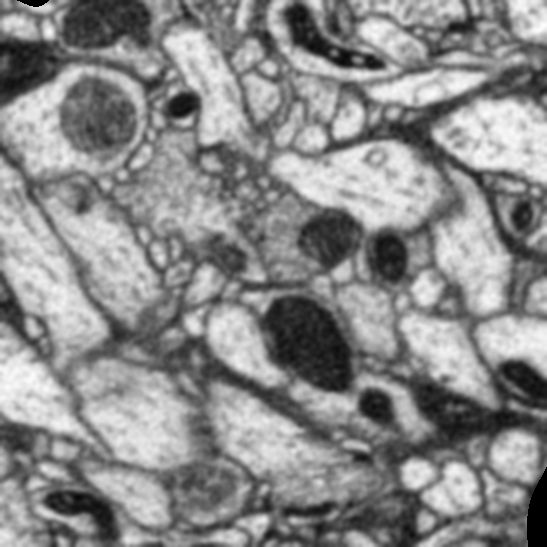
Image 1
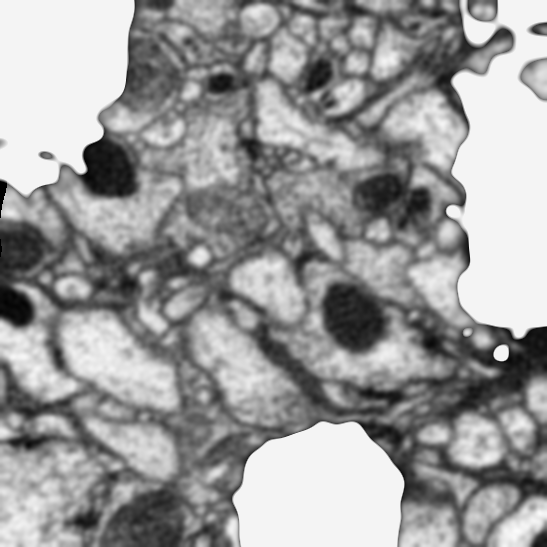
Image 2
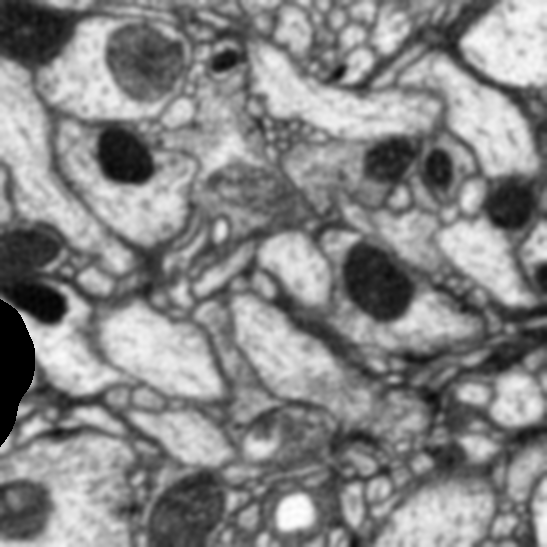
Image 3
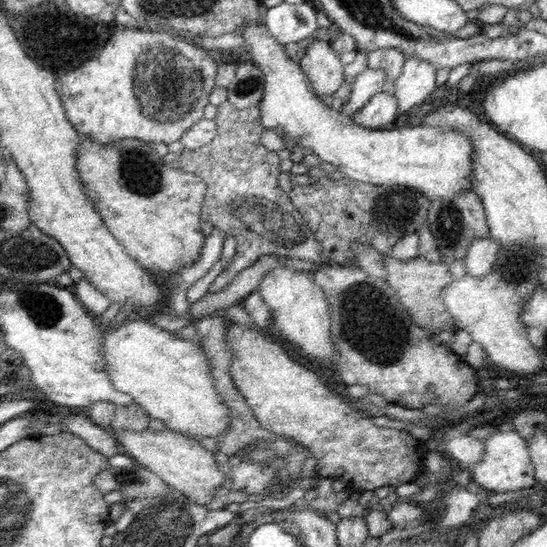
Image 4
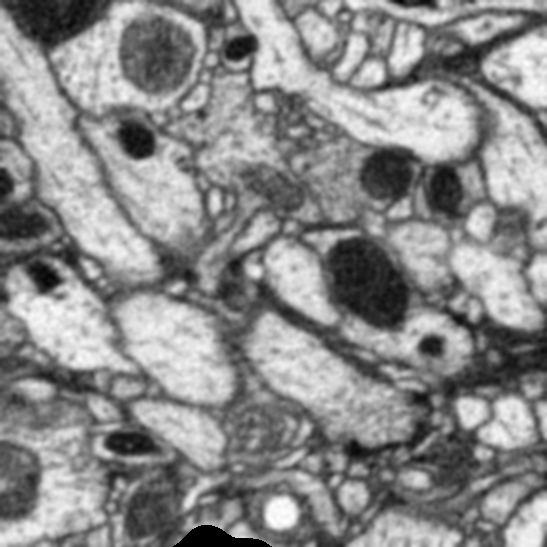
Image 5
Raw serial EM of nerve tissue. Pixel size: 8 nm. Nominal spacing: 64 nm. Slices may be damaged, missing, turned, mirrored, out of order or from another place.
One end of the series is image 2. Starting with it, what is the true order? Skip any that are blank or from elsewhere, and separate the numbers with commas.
2, 3, 4, 5, 1

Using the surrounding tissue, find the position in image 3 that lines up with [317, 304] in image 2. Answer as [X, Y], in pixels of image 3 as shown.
[342, 272]

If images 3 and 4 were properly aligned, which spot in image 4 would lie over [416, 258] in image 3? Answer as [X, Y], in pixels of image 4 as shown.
[416, 304]

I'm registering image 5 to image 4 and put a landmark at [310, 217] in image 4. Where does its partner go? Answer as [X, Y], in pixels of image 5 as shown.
[306, 177]

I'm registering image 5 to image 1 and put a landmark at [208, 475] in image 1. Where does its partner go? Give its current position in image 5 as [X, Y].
[268, 417]

